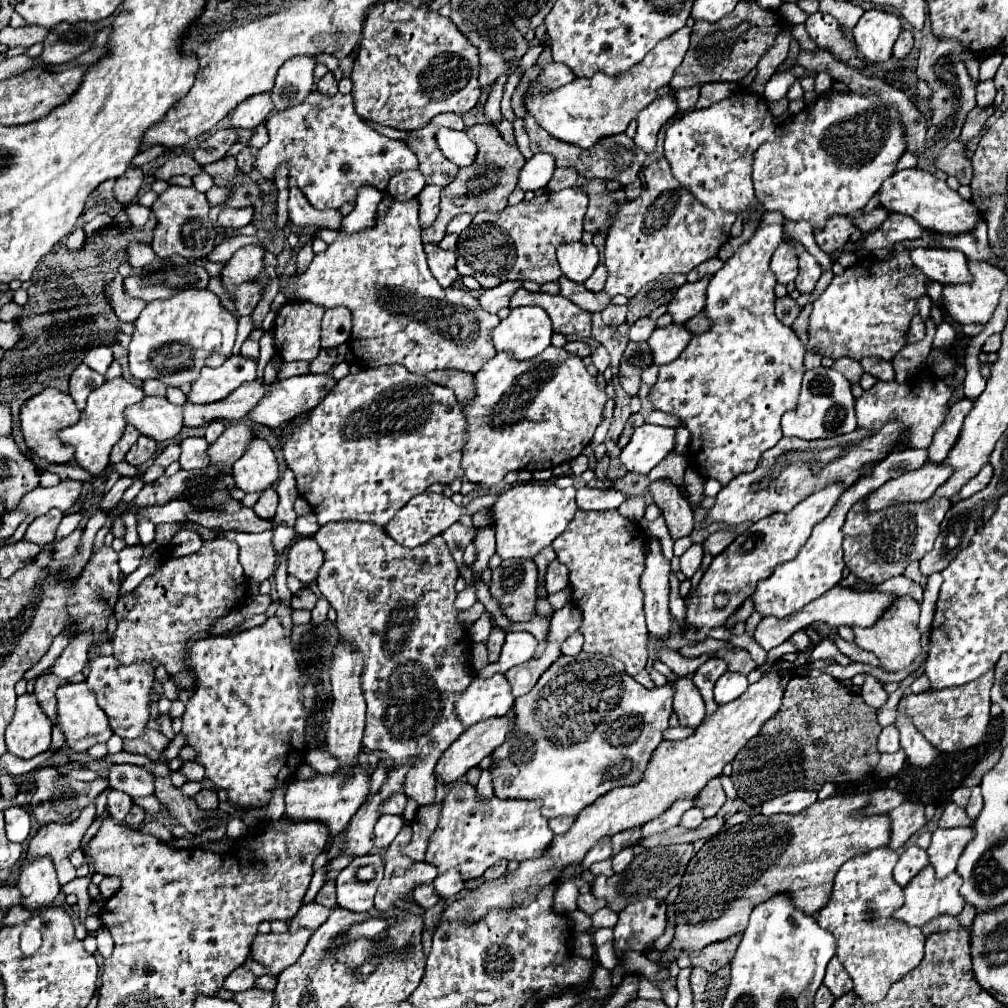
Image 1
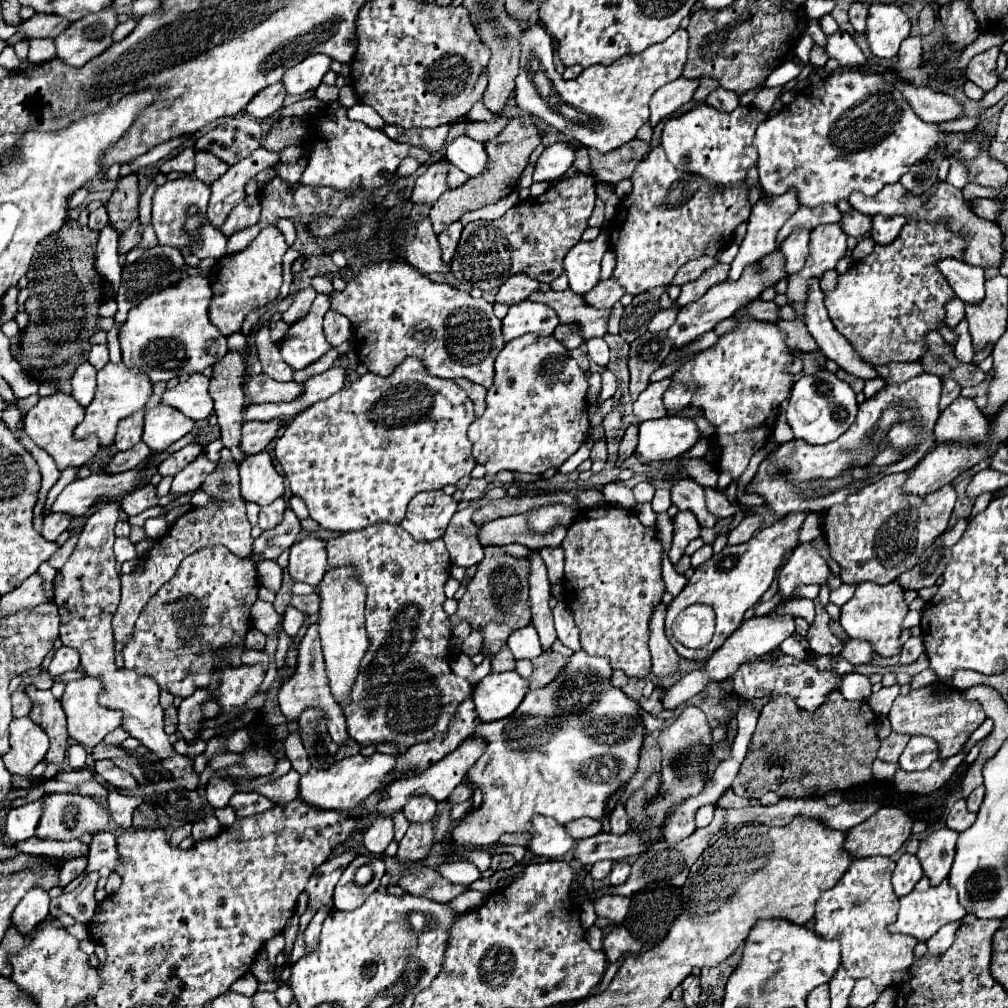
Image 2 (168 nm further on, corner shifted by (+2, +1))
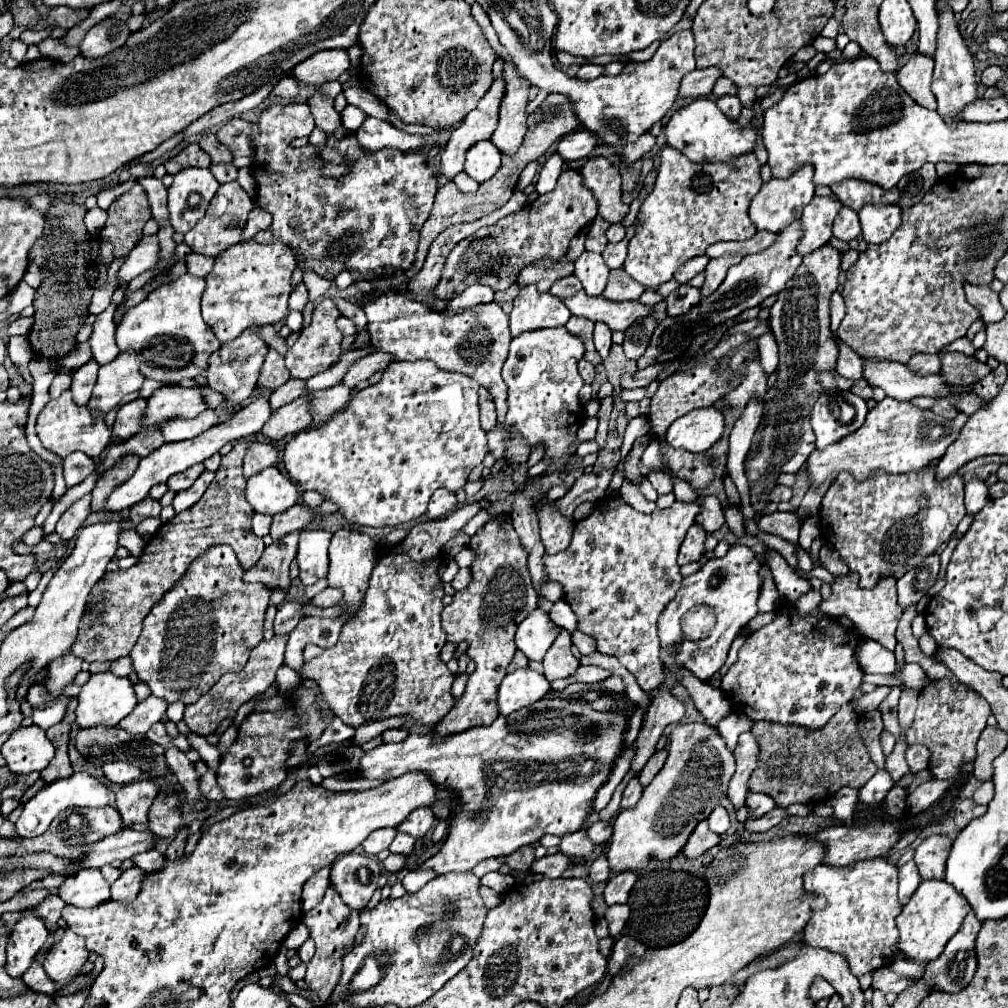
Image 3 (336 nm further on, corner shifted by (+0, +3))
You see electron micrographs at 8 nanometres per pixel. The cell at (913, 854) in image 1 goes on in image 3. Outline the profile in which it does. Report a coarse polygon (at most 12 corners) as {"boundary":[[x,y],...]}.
{"boundary":[[914,862],[900,868],[898,896],[906,904],[920,884]]}

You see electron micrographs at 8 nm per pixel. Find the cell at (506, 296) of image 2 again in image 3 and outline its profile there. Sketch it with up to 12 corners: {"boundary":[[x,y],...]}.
{"boundary":[[568,256],[526,266],[518,284],[536,284],[540,292],[574,274]]}

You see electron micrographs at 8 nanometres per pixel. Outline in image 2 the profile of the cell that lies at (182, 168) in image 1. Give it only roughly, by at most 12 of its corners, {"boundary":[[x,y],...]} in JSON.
{"boundary":[[194,148],[166,160],[160,172],[194,172]]}

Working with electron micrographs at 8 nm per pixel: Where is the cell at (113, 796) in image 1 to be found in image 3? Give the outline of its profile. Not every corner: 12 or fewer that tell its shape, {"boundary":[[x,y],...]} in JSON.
{"boundary":[[140,780],[116,792],[116,810],[132,830],[148,828],[158,784]]}

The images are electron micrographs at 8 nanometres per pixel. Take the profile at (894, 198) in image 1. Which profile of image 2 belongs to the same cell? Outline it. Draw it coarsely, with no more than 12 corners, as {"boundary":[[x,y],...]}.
{"boundary":[[900,182],[854,210],[944,222],[966,240],[964,260],[1000,266],[1002,232],[976,216],[962,190],[938,182],[928,200]]}

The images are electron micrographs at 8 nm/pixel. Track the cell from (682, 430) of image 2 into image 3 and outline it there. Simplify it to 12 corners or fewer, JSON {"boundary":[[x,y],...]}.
{"boundary":[[698,408],[678,418],[666,442],[706,452],[724,434],[724,414]]}

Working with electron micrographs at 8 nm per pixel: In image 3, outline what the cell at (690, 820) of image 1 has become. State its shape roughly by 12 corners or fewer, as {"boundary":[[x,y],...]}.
{"boundary":[[722,806],[710,814],[708,824],[716,834],[732,826],[728,810]]}

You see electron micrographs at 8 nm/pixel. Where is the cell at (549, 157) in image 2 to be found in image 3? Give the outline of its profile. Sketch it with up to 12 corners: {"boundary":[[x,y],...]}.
{"boundary":[[590,130],[566,134],[556,148],[564,160],[586,158],[598,136]]}

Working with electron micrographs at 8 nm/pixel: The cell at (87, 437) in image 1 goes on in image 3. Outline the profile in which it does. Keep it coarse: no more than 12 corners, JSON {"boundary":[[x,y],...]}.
{"boundary":[[120,352],[100,366],[88,404],[108,414],[140,390],[134,354]]}

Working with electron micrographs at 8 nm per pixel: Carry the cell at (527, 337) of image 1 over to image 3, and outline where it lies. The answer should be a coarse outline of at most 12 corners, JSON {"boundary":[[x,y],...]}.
{"boundary":[[536,284],[524,286],[510,312],[510,332],[564,326],[570,310]]}

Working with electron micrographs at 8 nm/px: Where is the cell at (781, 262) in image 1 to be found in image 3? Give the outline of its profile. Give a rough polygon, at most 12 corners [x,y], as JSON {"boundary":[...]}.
{"boundary":[[814,196],[800,218],[802,256],[832,238],[832,222],[842,202]]}

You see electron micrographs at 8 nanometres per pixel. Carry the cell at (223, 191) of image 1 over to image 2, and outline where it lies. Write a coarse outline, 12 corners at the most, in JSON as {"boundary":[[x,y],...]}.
{"boundary":[[258,148],[210,184],[208,220],[218,228],[246,198],[246,182],[278,162]]}

